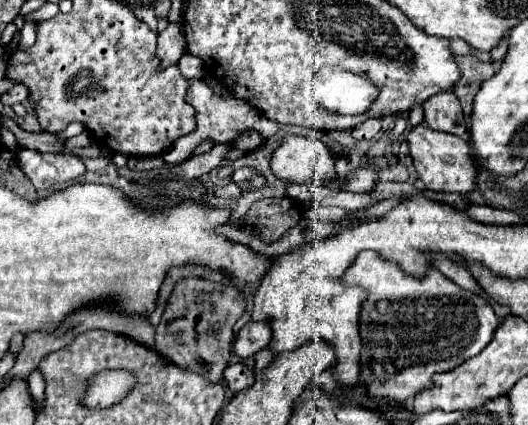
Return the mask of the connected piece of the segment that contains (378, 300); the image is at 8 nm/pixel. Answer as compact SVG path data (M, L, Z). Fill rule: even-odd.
M360 253L354 265L344 273L344 283L362 285L370 291L360 315L362 379L374 397L388 397L400 405L404 405L406 399L418 391L428 389L432 375L450 371L462 361L478 355L488 345L494 329L500 323L500 317L484 297L462 289L450 279L438 287L428 287L428 279L412 279L410 275L404 275L396 263L388 263L376 253Z

